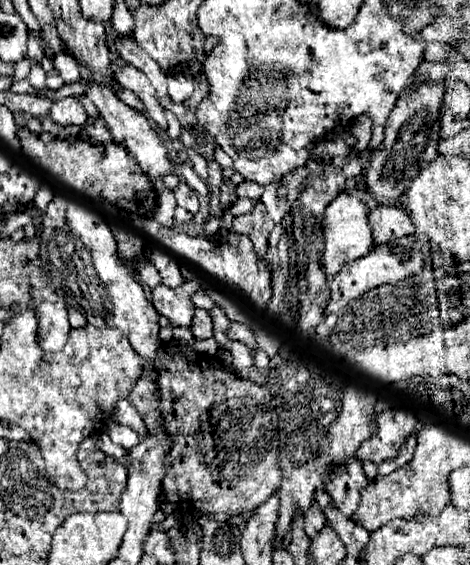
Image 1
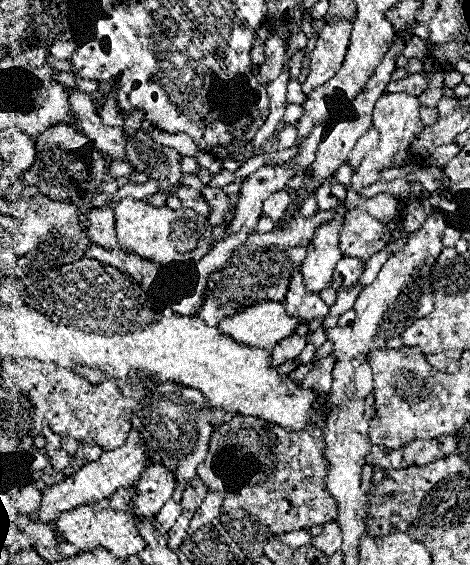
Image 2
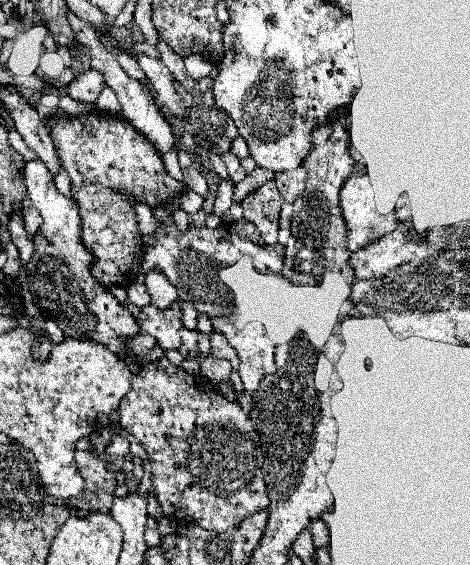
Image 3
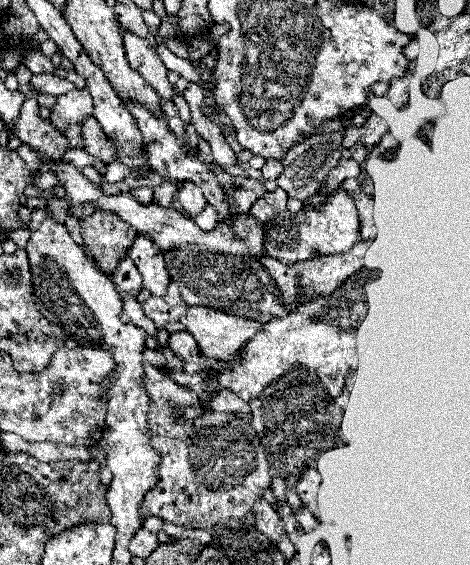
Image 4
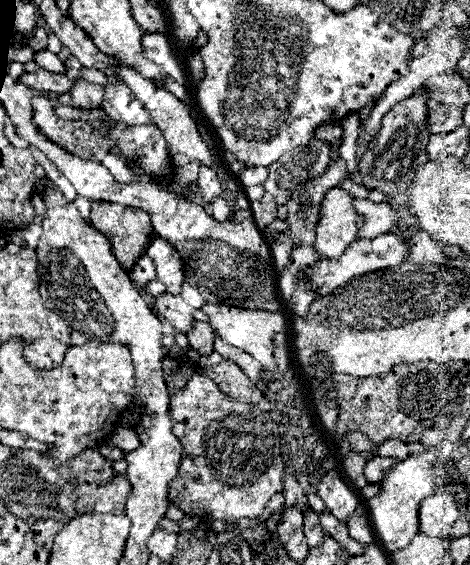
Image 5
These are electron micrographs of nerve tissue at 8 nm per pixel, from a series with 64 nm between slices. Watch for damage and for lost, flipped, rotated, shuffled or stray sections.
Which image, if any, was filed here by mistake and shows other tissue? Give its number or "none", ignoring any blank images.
none

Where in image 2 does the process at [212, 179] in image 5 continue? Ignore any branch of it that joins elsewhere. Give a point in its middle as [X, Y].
[275, 207]

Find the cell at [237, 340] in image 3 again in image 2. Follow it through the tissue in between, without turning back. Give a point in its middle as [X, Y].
[262, 326]

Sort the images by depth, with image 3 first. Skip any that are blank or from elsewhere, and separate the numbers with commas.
3, 1, 5, 4, 2

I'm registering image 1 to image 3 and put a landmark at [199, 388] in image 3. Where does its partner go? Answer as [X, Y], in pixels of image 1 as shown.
[213, 366]

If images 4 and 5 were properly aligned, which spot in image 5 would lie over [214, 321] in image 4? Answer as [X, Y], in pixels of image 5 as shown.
[230, 314]

